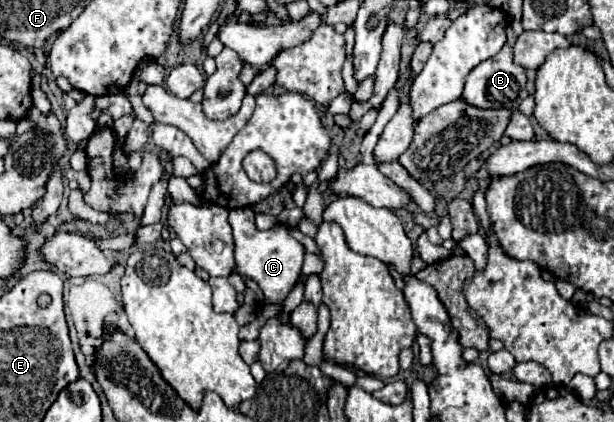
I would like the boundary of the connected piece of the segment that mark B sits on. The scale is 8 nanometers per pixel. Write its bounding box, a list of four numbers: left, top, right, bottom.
[462,44,528,110]

